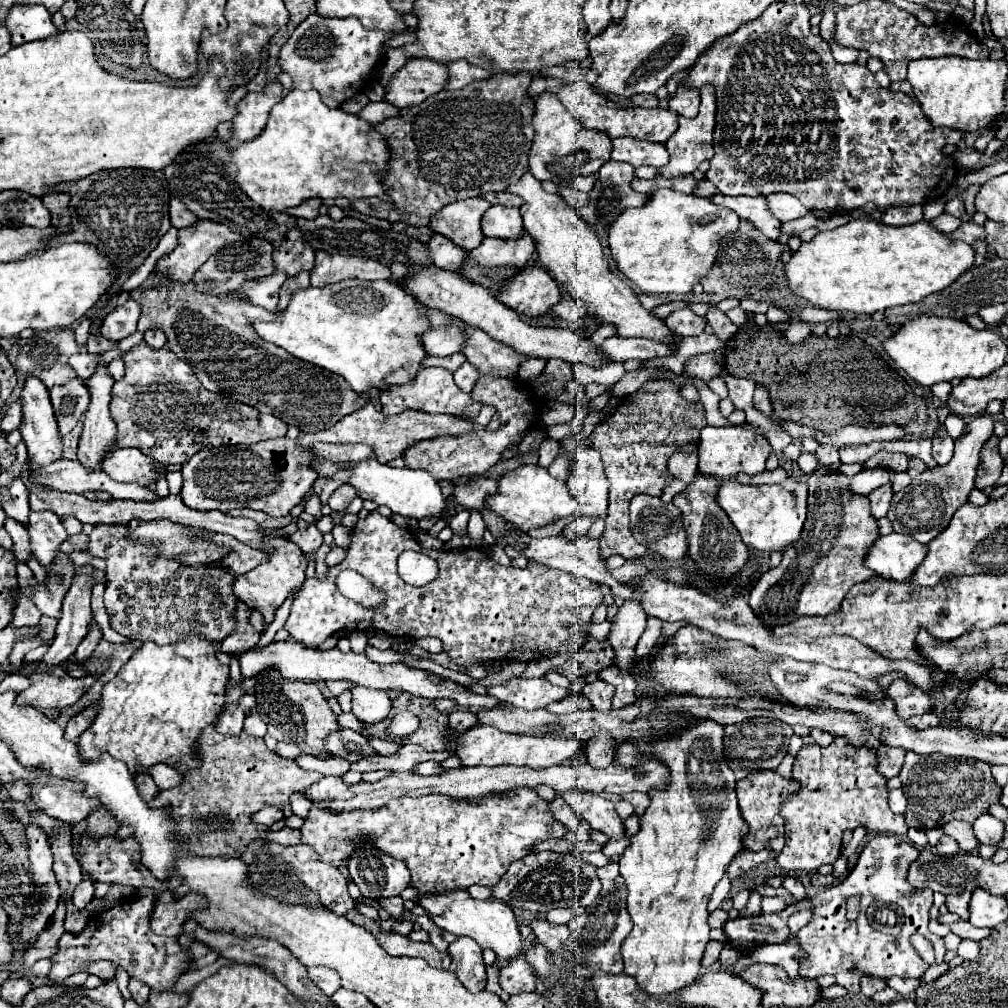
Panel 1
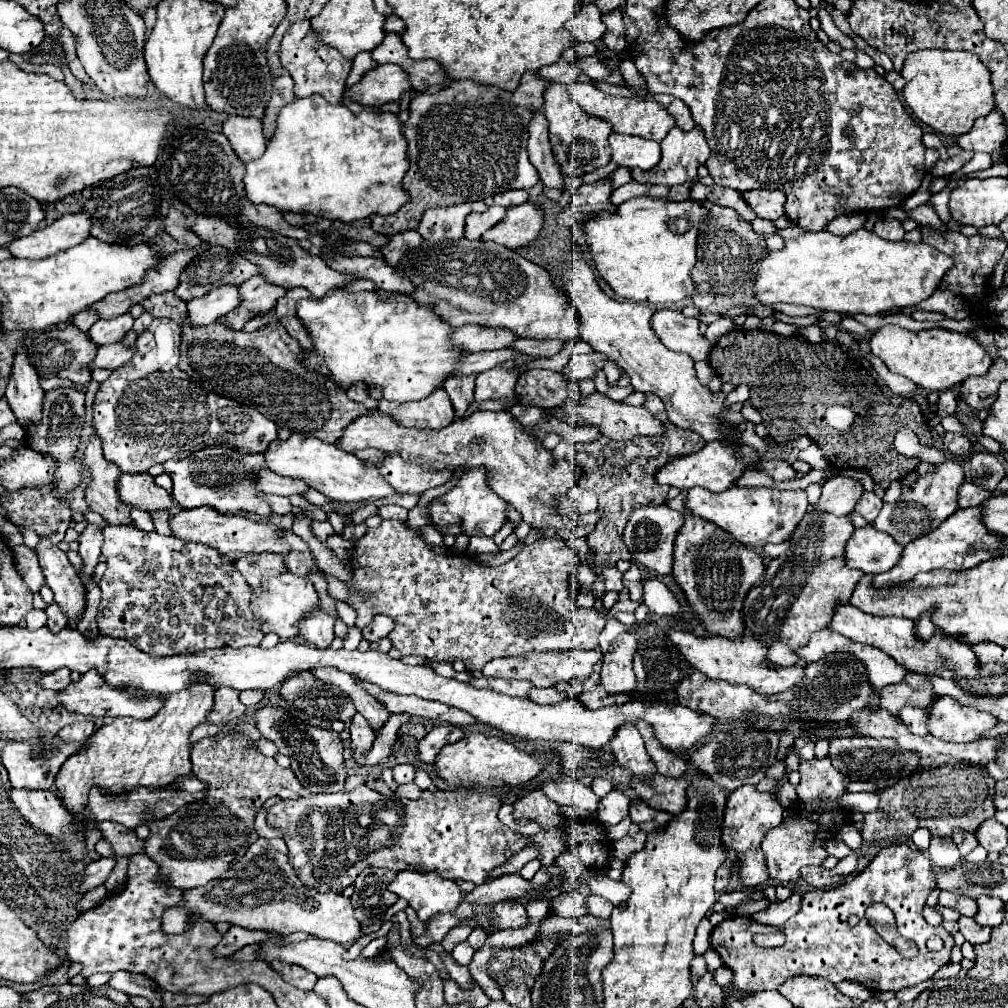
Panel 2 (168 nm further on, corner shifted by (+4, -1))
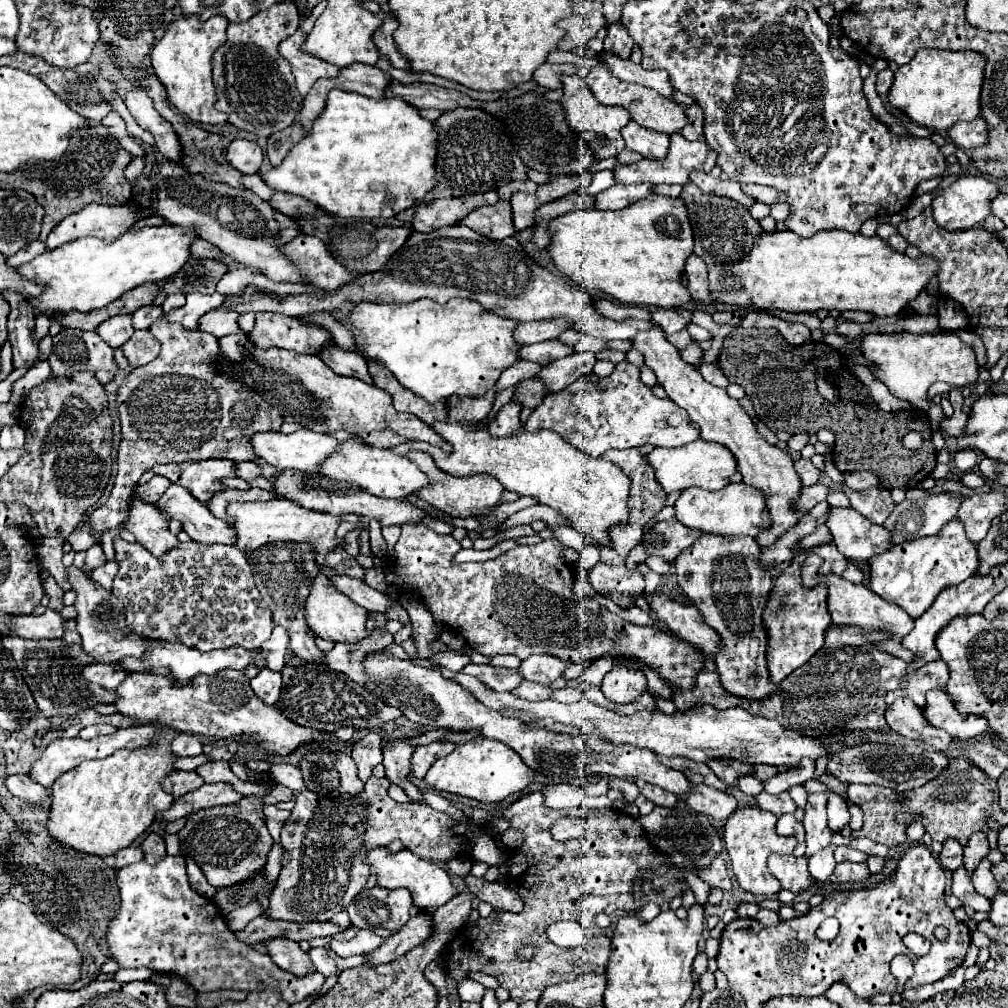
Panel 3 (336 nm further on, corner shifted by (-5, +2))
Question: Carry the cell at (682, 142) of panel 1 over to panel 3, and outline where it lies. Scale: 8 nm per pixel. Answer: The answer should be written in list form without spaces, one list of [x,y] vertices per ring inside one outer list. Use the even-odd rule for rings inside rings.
[[[675,133],[671,135],[671,145],[669,145],[669,153],[665,159],[657,161],[657,159],[641,159],[637,163],[631,165],[615,165],[613,173],[615,173],[615,183],[679,183],[683,185],[689,179],[691,171],[703,171],[709,173],[715,167],[715,151],[705,143],[705,141],[687,141],[683,139],[683,135]]]

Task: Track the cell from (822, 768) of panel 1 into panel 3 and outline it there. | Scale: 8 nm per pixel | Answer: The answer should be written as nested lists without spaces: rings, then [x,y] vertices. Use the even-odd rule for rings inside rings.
[[[771,855],[767,867],[769,873],[781,883],[781,887],[795,895],[809,891],[815,885],[807,871],[807,857],[797,859],[793,855]]]

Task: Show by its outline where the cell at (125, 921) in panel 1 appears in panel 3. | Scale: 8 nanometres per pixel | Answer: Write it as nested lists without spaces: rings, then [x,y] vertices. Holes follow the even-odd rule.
[[[169,857],[157,865],[149,865],[145,861],[131,863],[117,873],[117,885],[121,889],[121,909],[117,917],[111,921],[107,931],[107,943],[113,953],[113,959],[121,963],[121,967],[151,967],[157,973],[173,973],[183,977],[189,985],[195,987],[199,993],[219,991],[219,989],[239,989],[239,991],[263,991],[263,989],[277,989],[281,991],[287,1003],[303,1001],[311,991],[323,985],[323,975],[313,971],[311,975],[297,977],[289,971],[279,969],[269,955],[257,953],[249,945],[235,939],[233,931],[227,927],[223,915],[215,907],[213,901],[199,895],[191,889],[185,871],[183,857]]]

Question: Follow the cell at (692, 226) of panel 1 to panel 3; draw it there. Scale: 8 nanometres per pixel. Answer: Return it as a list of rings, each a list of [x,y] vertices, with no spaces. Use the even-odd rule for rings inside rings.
[[[647,195],[645,199],[617,211],[575,211],[563,217],[555,217],[549,223],[551,243],[547,247],[553,265],[577,285],[587,291],[601,291],[621,305],[633,307],[657,307],[673,309],[683,307],[691,301],[689,291],[679,283],[679,275],[685,267],[685,259],[693,253],[693,231],[689,217],[681,199],[671,199],[663,195]]]

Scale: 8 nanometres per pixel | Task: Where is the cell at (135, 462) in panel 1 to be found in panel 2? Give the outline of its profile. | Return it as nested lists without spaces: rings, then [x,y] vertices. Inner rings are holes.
[[[148,472],[120,474],[116,486],[124,502],[130,502],[134,508],[140,508],[144,512],[172,508],[172,496],[164,488],[156,486],[154,476]]]

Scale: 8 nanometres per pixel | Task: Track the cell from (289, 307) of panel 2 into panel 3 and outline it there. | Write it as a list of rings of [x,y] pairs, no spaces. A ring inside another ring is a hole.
[[[331,345],[329,349],[321,351],[321,359],[323,359],[337,375],[355,377],[355,379],[361,379],[361,381],[373,385],[373,379],[371,379],[371,375],[369,375],[365,357],[357,355],[355,351],[349,353],[349,351],[339,349],[337,345]]]

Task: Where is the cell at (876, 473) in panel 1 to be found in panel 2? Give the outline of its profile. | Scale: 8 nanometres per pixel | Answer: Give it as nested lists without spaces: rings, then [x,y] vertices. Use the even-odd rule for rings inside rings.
[[[834,476],[824,482],[822,496],[816,508],[822,512],[832,512],[836,516],[852,514],[854,502],[858,502],[858,494],[864,494],[864,486],[860,480],[846,478],[846,476]]]

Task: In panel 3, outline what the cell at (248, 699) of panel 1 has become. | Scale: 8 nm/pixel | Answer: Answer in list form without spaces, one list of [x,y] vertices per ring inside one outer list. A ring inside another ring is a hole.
[[[179,733],[171,743],[171,753],[175,757],[195,757],[203,751],[203,739],[199,735]]]

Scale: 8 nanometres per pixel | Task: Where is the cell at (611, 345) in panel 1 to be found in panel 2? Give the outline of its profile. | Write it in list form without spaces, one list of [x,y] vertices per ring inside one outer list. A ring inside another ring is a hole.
[[[596,350],[590,354],[572,354],[564,376],[568,380],[586,380],[592,378],[598,370],[604,368],[604,364],[610,362],[610,358],[606,358],[606,354],[598,354]]]

